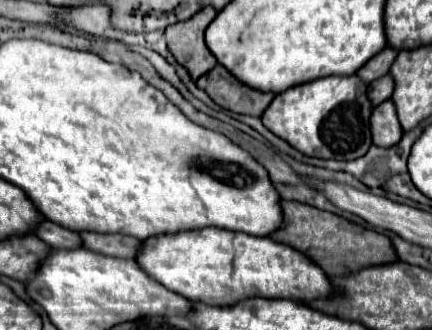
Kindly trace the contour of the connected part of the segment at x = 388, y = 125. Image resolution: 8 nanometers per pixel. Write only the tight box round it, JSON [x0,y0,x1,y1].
[371,99,403,147]

